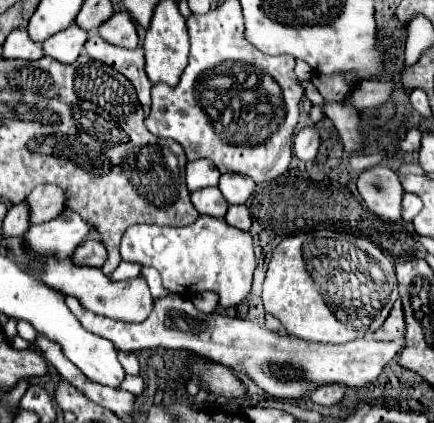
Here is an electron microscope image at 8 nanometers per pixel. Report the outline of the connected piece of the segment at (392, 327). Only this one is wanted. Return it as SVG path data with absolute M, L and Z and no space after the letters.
M397 301L393 305L393 311L389 313L389 317L385 319L385 323L373 333L373 339L377 339L377 341L399 341L399 339L403 339L403 331L405 331L403 309L401 309L401 301Z

